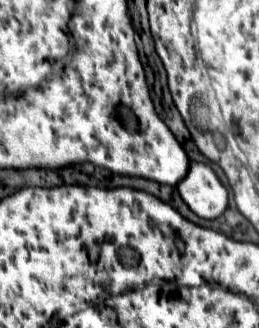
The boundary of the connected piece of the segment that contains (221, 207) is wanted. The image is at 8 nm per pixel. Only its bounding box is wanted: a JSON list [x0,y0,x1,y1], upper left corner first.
[177,160,229,218]

